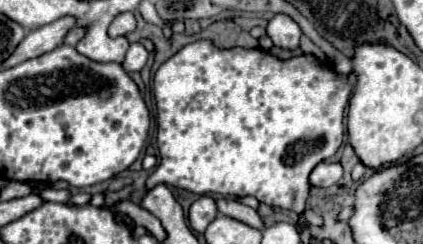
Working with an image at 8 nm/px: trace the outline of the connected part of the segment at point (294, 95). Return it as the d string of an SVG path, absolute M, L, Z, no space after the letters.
M197 40L193 44L187 44L181 48L175 56L171 56L161 68L155 72L153 80L153 92L157 100L157 122L159 122L159 134L157 134L157 148L159 148L159 166L153 170L153 174L145 182L145 190L151 190L157 184L169 184L177 186L195 194L223 194L223 196L255 196L259 202L265 202L271 208L285 208L295 210L303 218L305 200L309 196L309 174L311 170L331 158L337 148L343 144L343 110L349 102L349 94L353 90L353 82L345 80L341 74L333 74L331 70L325 70L317 64L313 56L295 56L291 60L277 60L273 54L263 52L261 48L231 48L221 50L213 46L209 40Z

